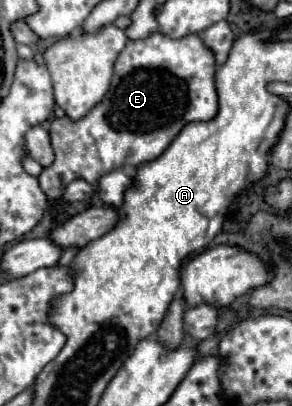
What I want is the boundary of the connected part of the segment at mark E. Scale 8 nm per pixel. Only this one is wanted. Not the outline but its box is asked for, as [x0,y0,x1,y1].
[38,33,218,199]

